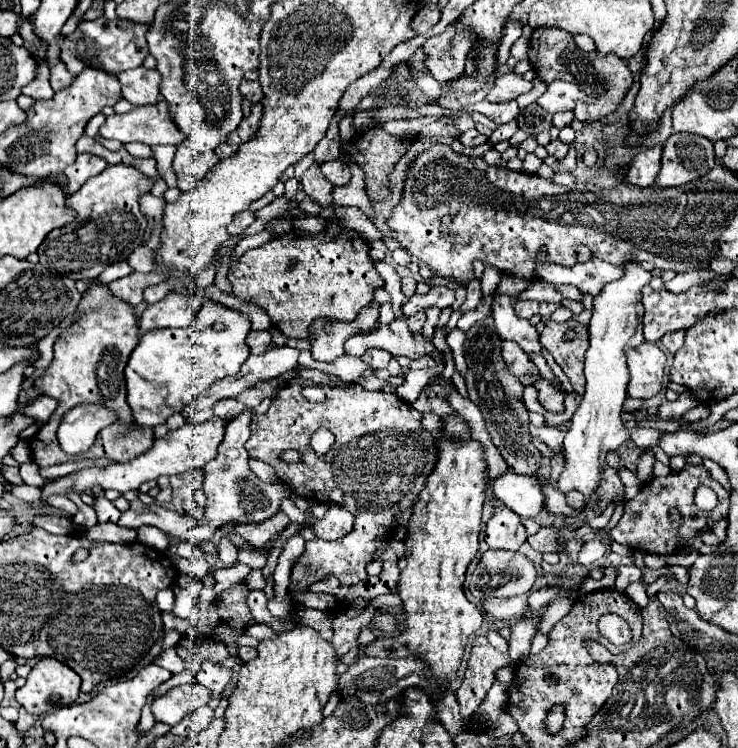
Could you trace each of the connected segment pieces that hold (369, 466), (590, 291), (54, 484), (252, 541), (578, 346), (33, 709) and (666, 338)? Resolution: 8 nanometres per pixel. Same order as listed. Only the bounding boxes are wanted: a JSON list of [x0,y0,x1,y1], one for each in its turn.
[[245,379,437,593],[537,253,623,297],[43,416,229,497],[227,511,289,547],[541,319,589,395],[17,657,81,715],[661,331,683,353]]

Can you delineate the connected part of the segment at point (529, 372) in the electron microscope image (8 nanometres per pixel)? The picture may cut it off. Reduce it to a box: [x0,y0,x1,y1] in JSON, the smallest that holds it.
[501,341,539,385]

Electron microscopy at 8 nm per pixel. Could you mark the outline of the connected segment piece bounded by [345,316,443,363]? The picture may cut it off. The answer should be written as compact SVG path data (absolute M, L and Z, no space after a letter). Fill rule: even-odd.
M401 316L395 319L391 325L381 325L371 335L353 335L345 341L345 353L361 357L367 347L379 347L387 349L393 357L433 357L435 363L443 361L443 353L429 341L425 341L423 333L413 333L407 327L407 318Z

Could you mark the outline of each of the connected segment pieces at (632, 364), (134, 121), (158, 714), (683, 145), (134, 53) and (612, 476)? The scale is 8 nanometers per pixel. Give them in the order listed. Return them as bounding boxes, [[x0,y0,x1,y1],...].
[[629,343,665,399],[99,101,185,145],[151,683,211,725],[657,133,715,187],[61,17,149,75],[597,467,625,505]]

